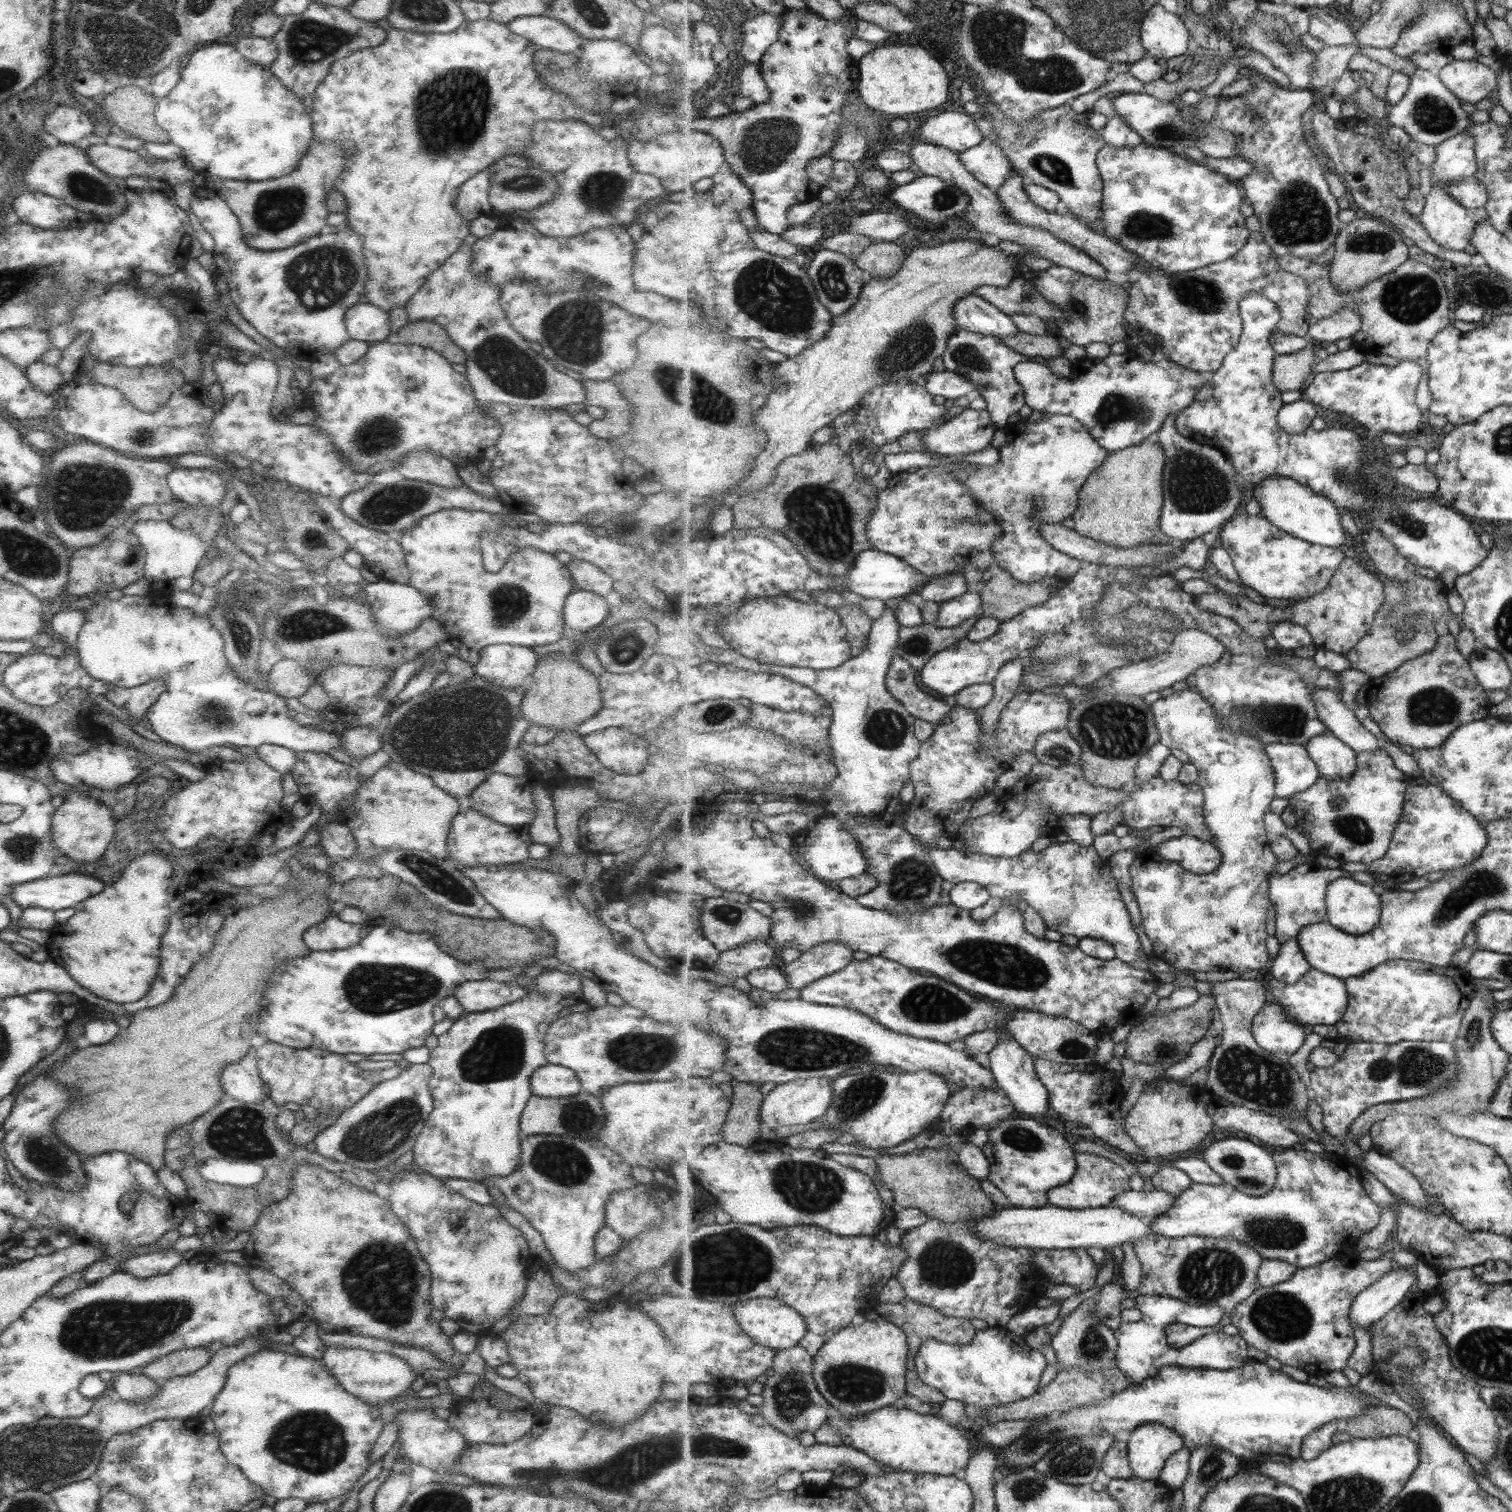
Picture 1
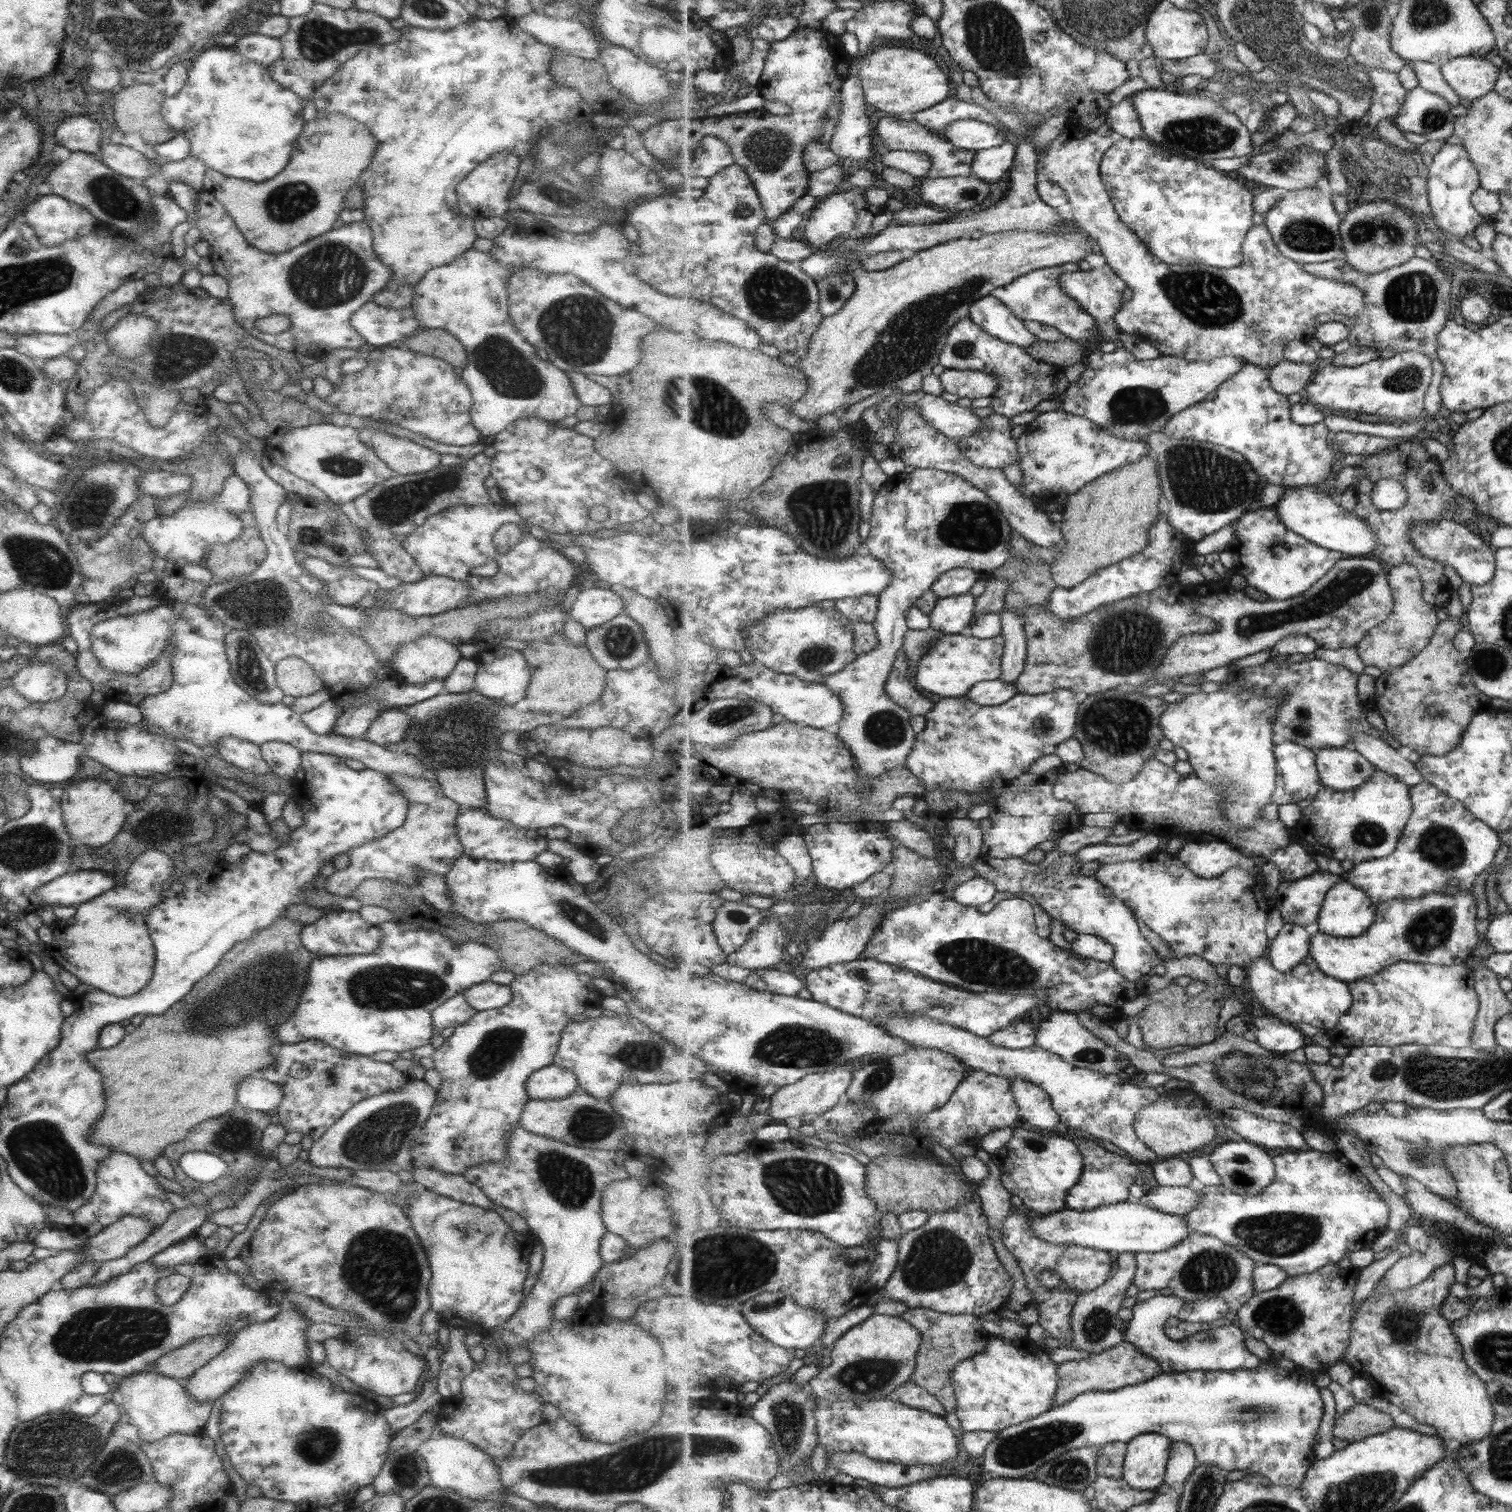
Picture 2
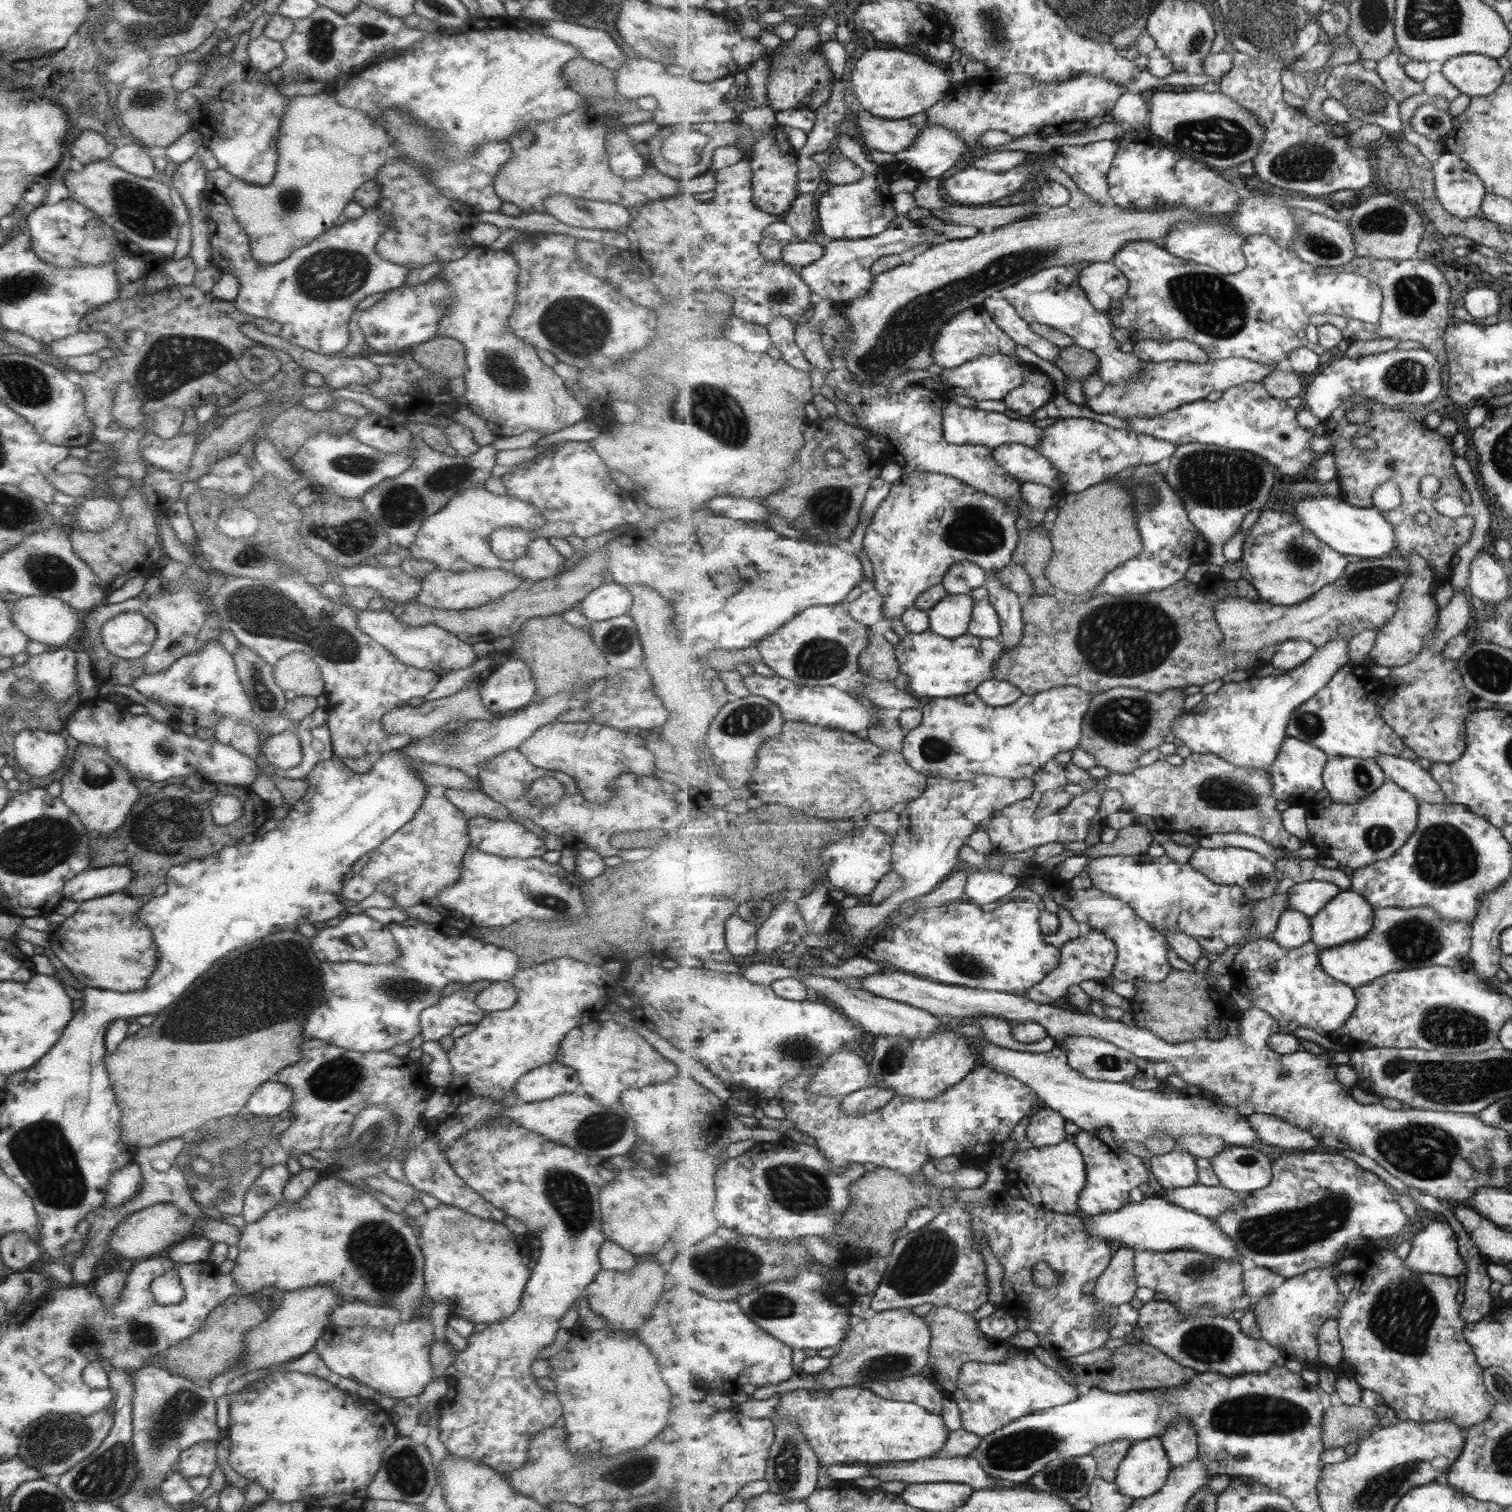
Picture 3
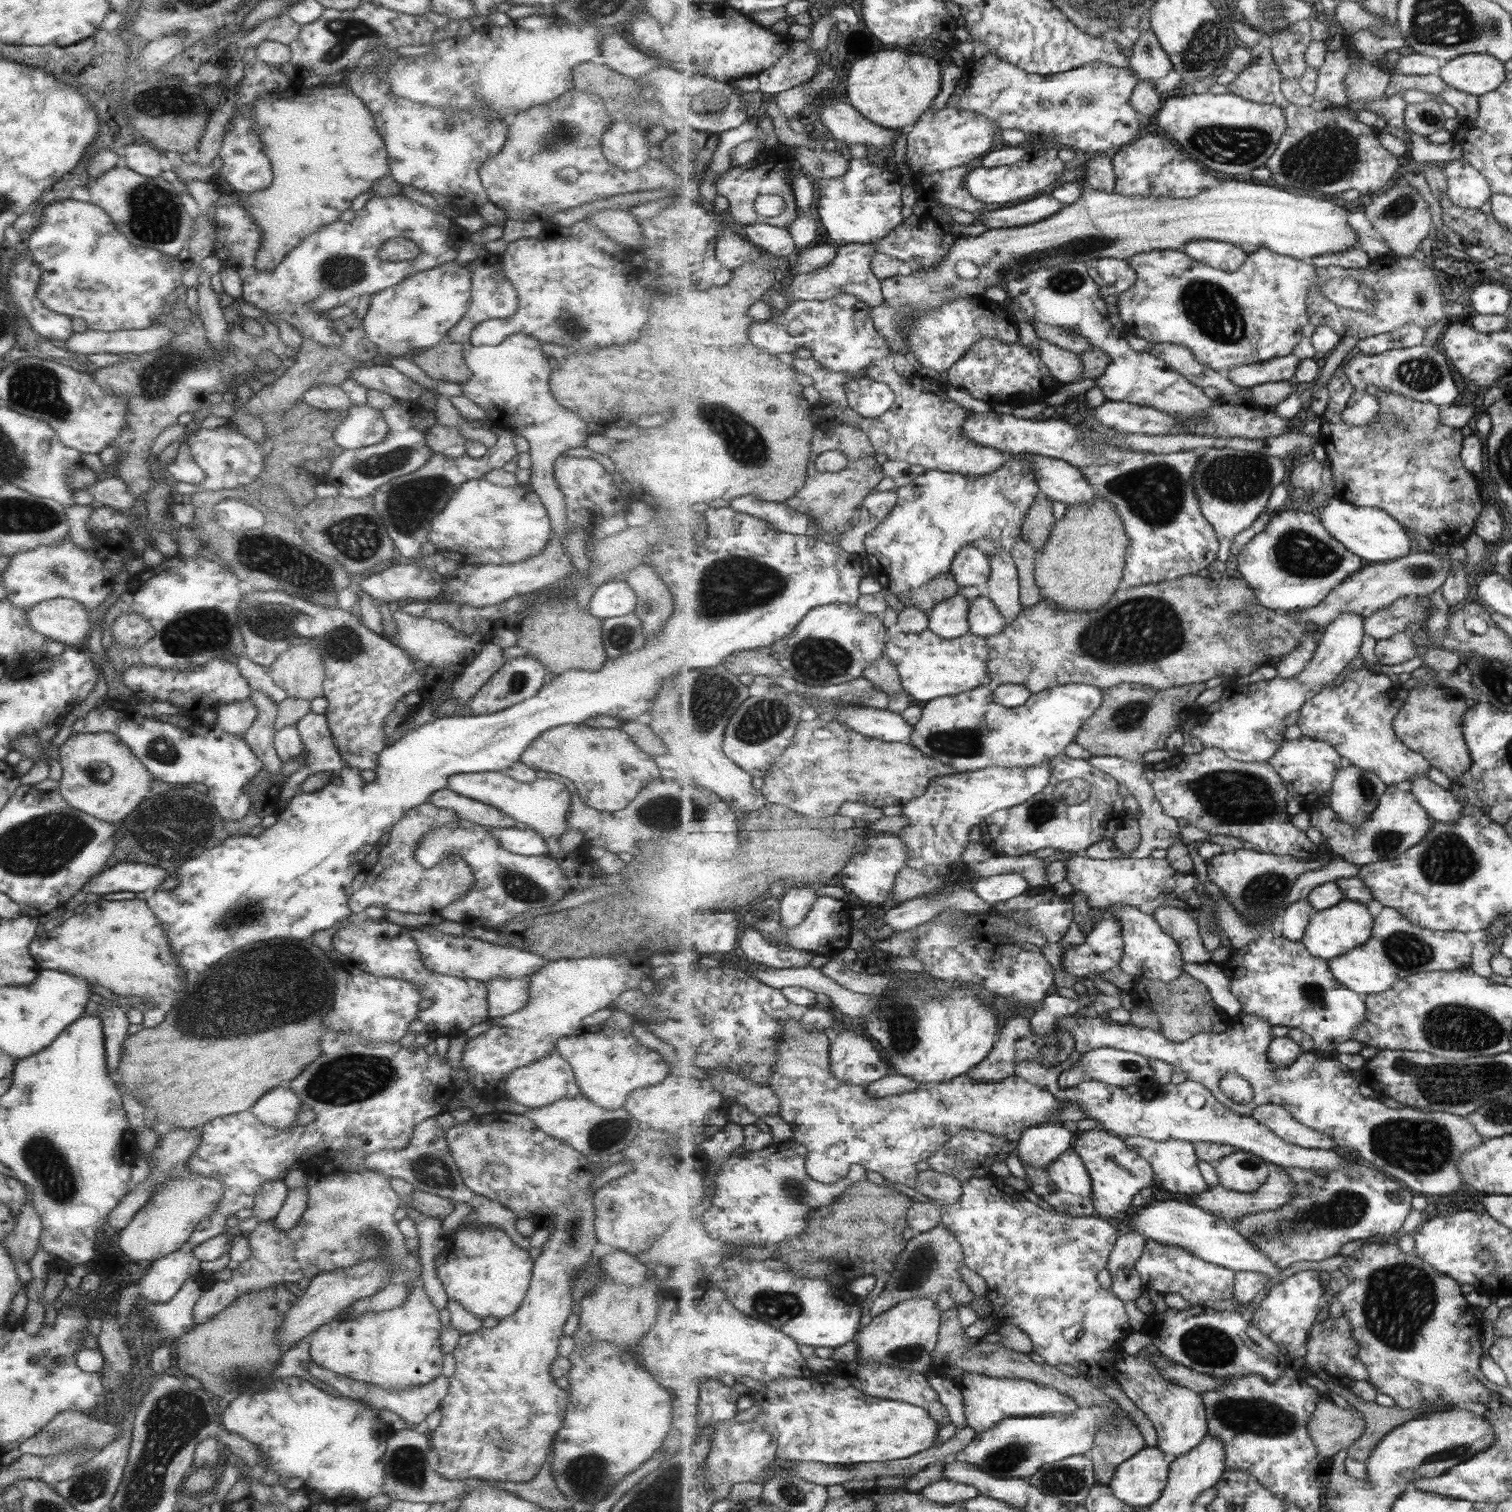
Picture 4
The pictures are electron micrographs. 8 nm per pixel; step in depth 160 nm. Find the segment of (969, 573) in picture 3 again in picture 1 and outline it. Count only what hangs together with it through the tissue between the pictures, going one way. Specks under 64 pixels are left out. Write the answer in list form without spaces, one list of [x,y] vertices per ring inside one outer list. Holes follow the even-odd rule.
[[[955,572],[932,579],[929,584],[921,588],[919,598],[939,604],[951,601],[970,592],[971,588],[964,576]]]

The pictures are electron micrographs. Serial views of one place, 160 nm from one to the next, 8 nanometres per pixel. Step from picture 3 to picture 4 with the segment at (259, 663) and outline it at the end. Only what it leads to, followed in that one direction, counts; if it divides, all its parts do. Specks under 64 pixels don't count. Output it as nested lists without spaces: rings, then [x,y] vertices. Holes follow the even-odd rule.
[[[250,689],[247,697],[255,707],[256,715],[249,728],[242,734],[242,739],[262,762],[262,769],[273,776],[279,772],[282,765],[272,745],[276,731],[273,723],[277,705],[260,690]]]

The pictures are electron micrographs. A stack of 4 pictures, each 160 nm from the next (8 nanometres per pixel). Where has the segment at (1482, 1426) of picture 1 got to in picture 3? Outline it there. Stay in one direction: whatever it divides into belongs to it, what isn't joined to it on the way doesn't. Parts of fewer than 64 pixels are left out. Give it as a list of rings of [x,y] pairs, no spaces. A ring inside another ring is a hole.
[[[1394,1242],[1369,1247],[1361,1257],[1363,1265],[1352,1272],[1357,1283],[1338,1317],[1344,1360],[1353,1366],[1353,1378],[1363,1389],[1377,1392],[1385,1404],[1395,1410],[1400,1421],[1451,1421],[1465,1429],[1485,1423],[1498,1400],[1486,1387],[1484,1368],[1464,1334],[1466,1323],[1461,1318],[1463,1283],[1439,1273],[1415,1273],[1395,1254]]]

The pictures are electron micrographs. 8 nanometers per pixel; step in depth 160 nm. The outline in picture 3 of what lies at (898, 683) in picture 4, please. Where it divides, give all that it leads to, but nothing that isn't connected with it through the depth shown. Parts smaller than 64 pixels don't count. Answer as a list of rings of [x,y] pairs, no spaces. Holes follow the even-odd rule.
[[[870,630],[870,643],[860,654],[859,662],[863,671],[880,681],[893,681],[902,673],[894,644],[875,630]]]

